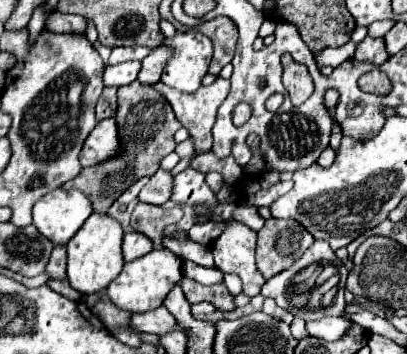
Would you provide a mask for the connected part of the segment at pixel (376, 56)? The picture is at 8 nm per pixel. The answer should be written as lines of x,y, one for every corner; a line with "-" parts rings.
366,37
364,41
360,41
356,47
356,53
354,53
354,59
370,61
374,65
382,65
388,57
390,55
386,51
384,39
374,39
374,37

